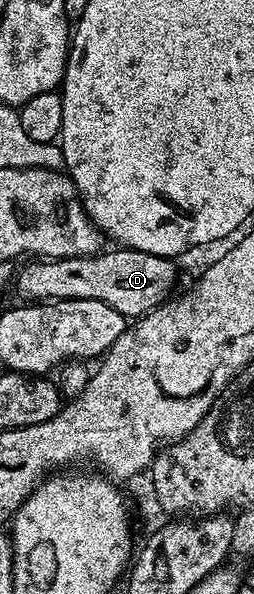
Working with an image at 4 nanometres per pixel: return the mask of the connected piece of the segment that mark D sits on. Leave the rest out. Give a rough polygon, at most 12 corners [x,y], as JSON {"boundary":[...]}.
{"boundary":[[129,249],[30,261],[26,301],[91,299],[127,317],[171,298],[174,259]]}

